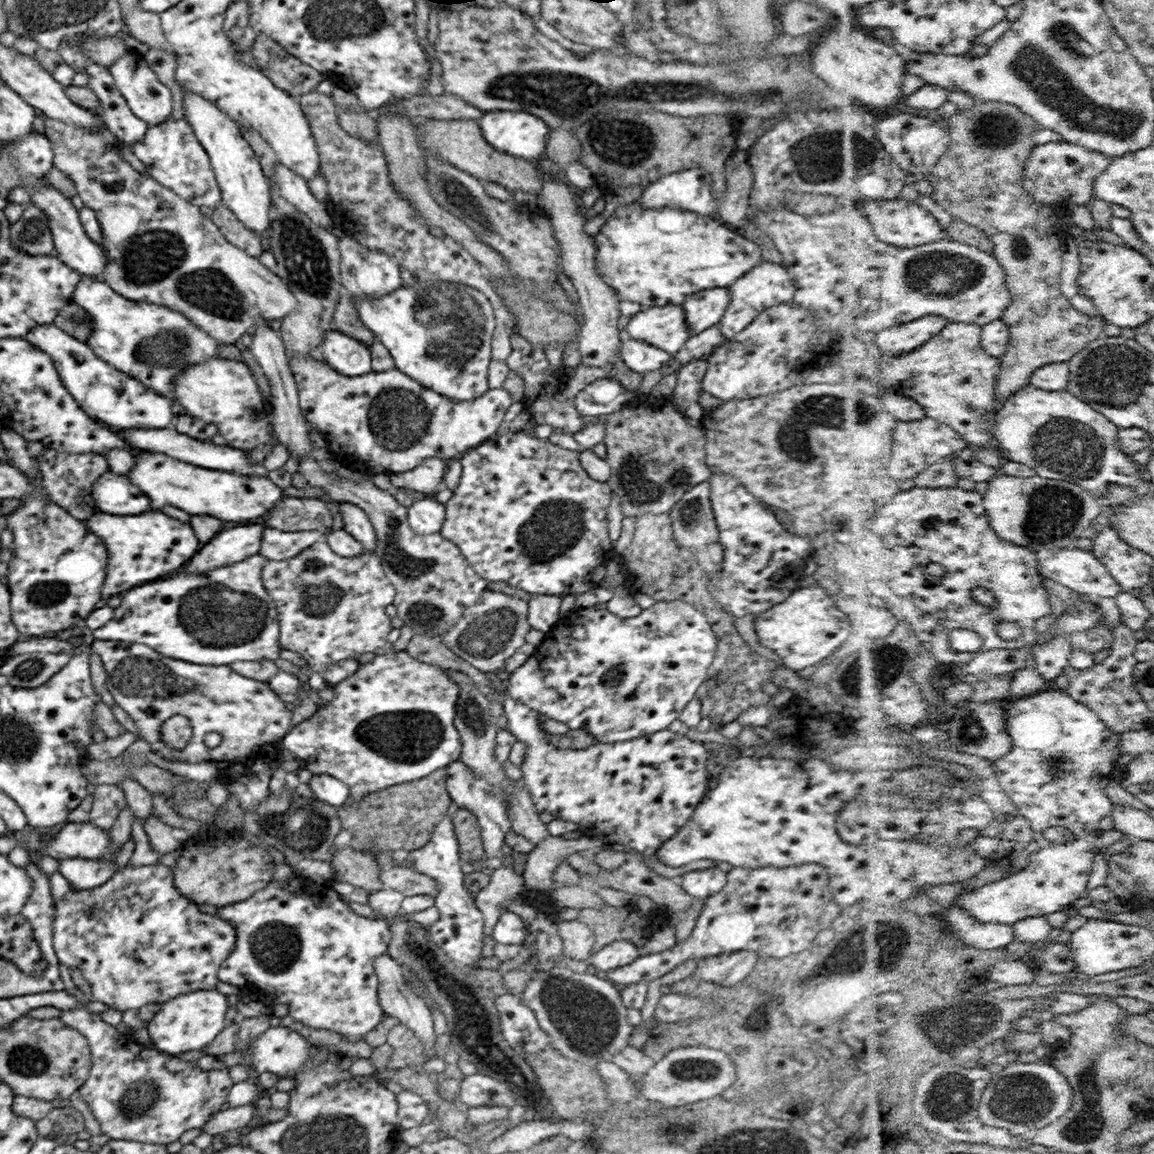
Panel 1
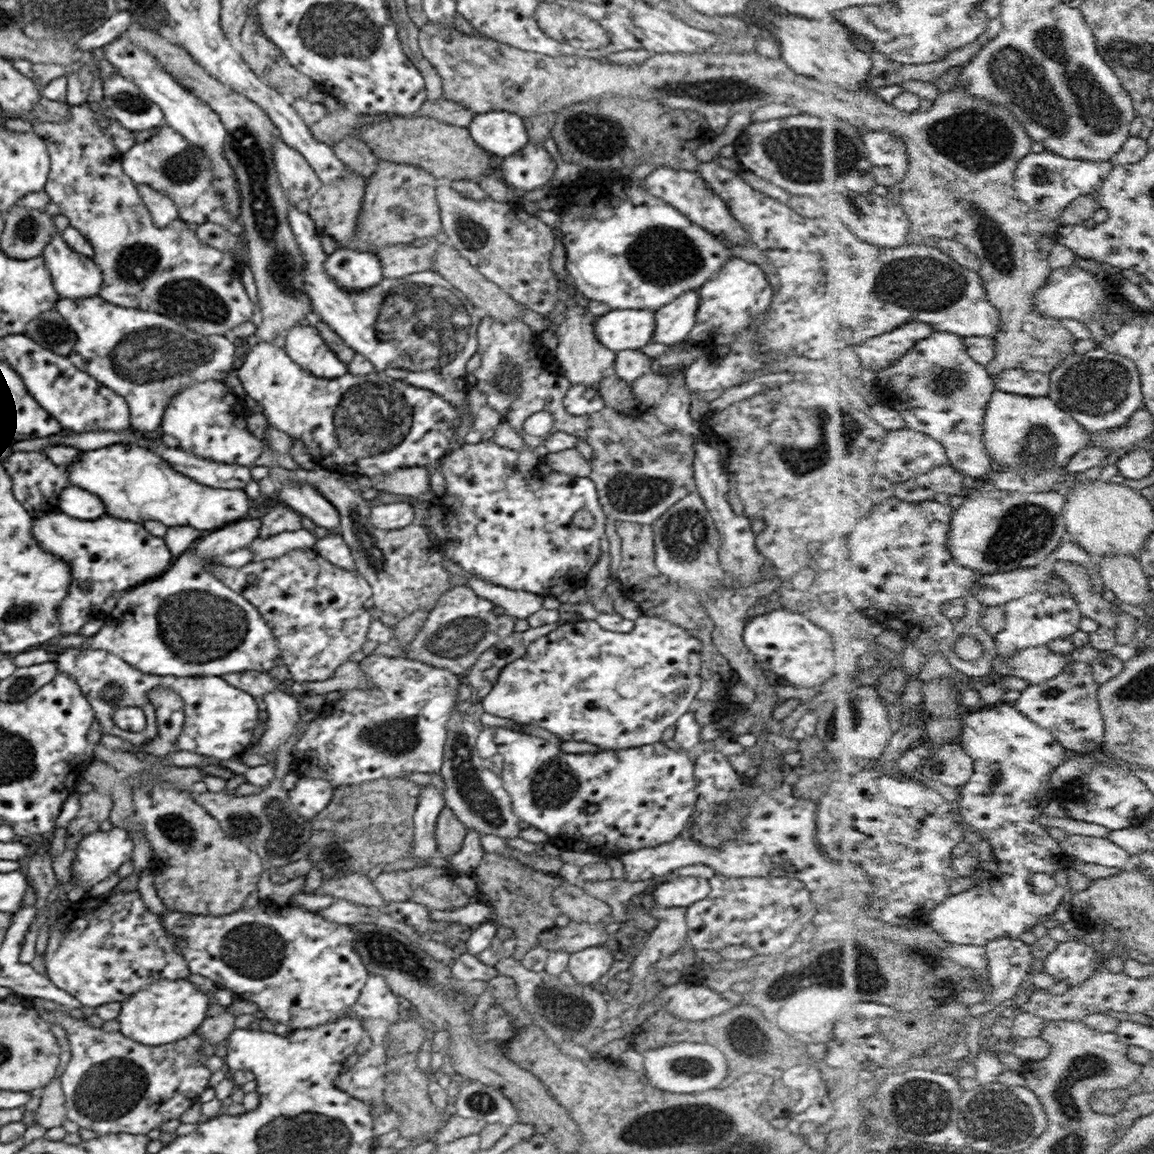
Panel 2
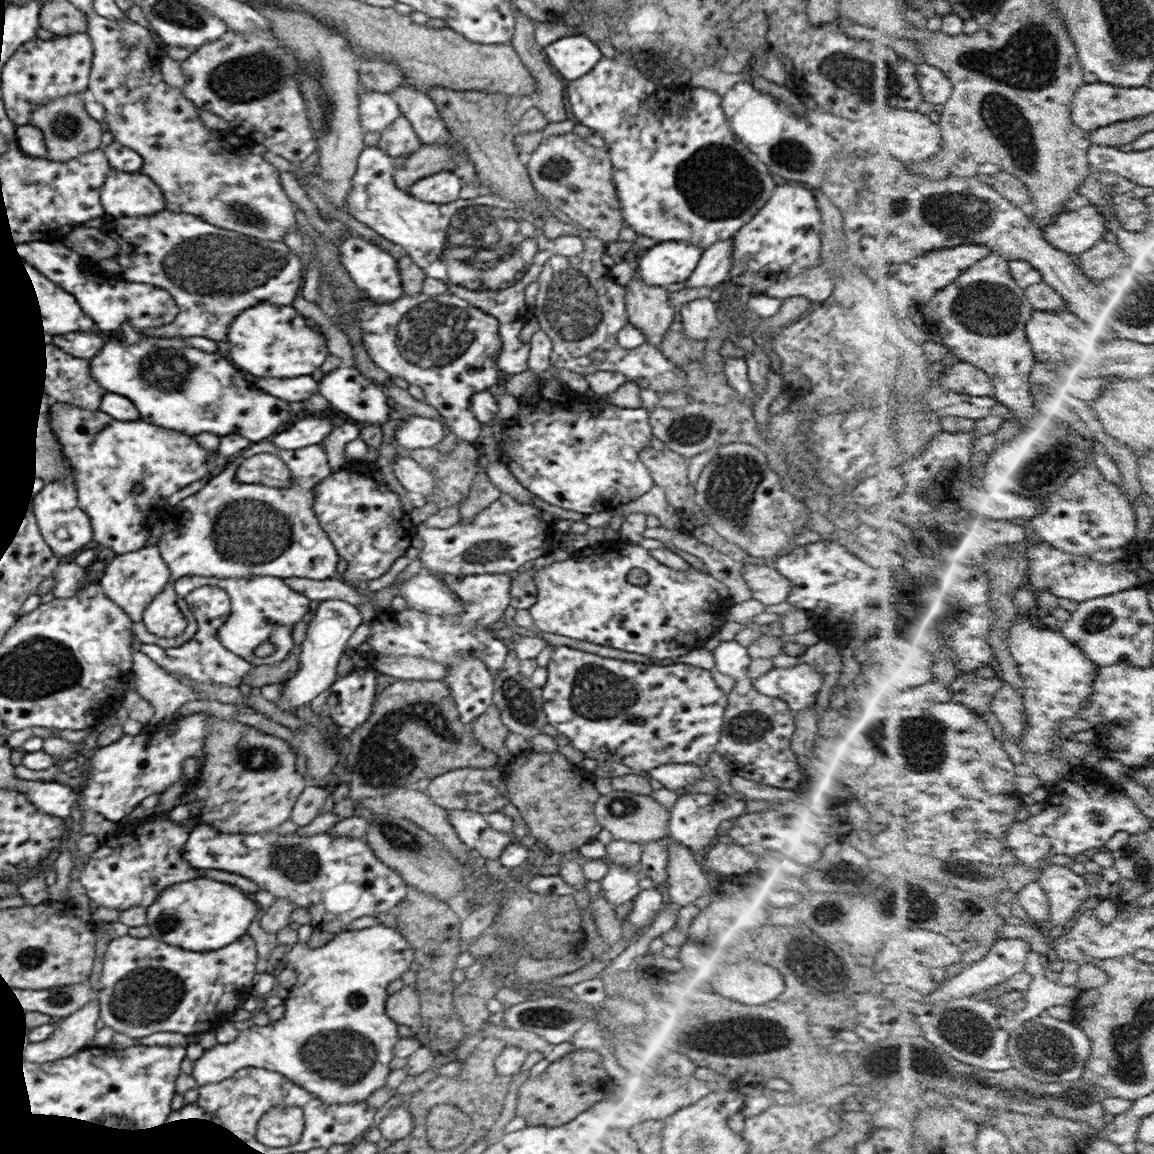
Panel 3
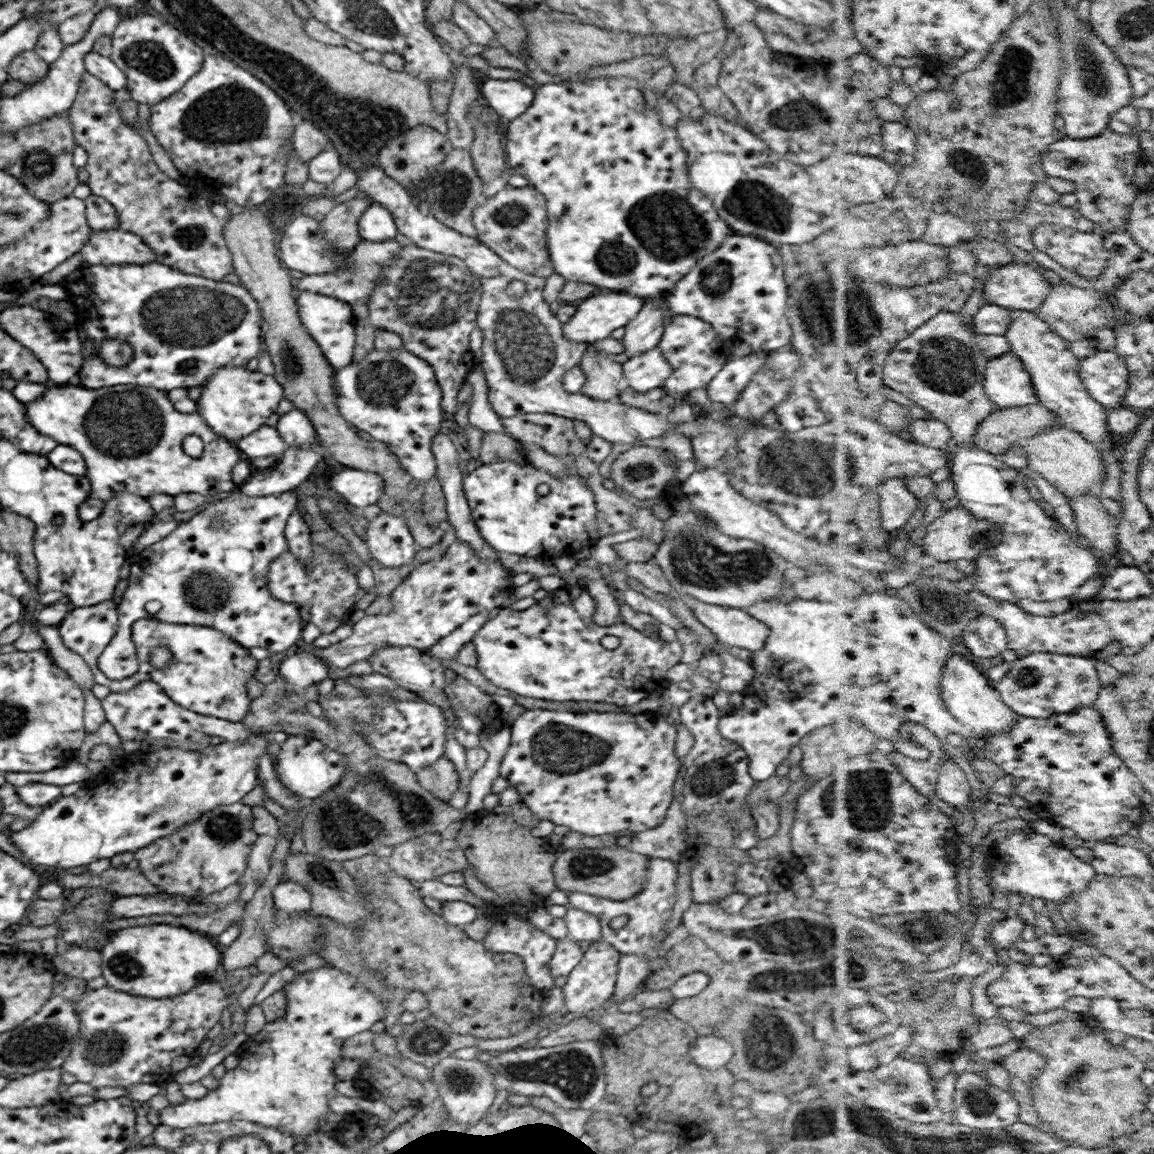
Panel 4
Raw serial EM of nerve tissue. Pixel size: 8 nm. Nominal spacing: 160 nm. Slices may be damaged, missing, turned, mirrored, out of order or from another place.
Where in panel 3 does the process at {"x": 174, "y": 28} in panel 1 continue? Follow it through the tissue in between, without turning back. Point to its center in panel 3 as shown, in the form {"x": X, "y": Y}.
{"x": 378, "y": 111}

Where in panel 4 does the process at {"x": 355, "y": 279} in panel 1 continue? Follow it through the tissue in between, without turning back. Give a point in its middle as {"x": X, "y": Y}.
{"x": 377, "y": 225}

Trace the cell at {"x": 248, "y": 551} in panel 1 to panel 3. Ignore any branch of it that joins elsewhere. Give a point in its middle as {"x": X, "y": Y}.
{"x": 303, "y": 433}

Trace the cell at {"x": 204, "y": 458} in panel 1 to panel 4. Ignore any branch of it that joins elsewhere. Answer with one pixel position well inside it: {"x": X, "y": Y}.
{"x": 265, "y": 442}

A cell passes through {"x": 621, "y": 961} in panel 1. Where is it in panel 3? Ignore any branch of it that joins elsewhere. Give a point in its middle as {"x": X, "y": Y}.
{"x": 621, "y": 885}

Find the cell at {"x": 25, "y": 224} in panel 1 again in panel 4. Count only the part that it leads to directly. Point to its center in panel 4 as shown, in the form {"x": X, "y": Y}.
{"x": 42, "y": 156}

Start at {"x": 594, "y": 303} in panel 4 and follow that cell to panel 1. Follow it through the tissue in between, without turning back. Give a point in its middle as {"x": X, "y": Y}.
{"x": 665, "y": 327}

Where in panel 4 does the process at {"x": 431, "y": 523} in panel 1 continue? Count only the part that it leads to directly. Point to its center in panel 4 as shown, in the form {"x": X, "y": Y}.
{"x": 361, "y": 489}

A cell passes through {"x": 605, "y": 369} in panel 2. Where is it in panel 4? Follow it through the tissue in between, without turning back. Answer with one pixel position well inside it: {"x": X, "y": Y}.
{"x": 603, "y": 375}

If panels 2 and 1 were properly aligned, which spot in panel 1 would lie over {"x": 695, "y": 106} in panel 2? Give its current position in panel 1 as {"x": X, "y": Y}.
{"x": 715, "y": 111}

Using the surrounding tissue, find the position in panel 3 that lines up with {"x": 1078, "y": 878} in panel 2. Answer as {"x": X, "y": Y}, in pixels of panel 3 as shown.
{"x": 1136, "y": 813}

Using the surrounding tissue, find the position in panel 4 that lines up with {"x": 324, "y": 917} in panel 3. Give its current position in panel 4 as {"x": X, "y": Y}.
{"x": 277, "y": 971}

